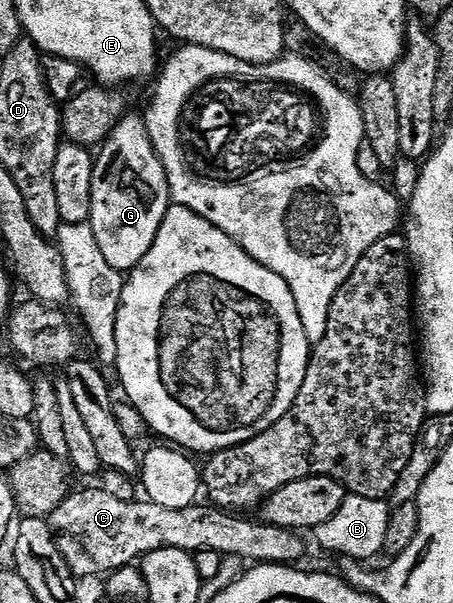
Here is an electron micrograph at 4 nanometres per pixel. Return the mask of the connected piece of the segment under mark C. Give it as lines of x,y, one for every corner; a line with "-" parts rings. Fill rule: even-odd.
86,489
71,492
64,502
48,516
48,522
56,532
58,547
66,558
66,563
74,570
75,576
90,577
92,575
108,575
122,567
131,566
136,560
149,555
160,548
179,548
182,551
195,553
201,549
220,552
223,556
234,555
248,560
248,563
284,563
294,565
300,563
306,555
306,545
301,534
291,529
269,525
263,521
246,521
234,517
232,513
221,508
203,503
195,503
187,508
166,509
147,499
126,501
116,494
104,489

